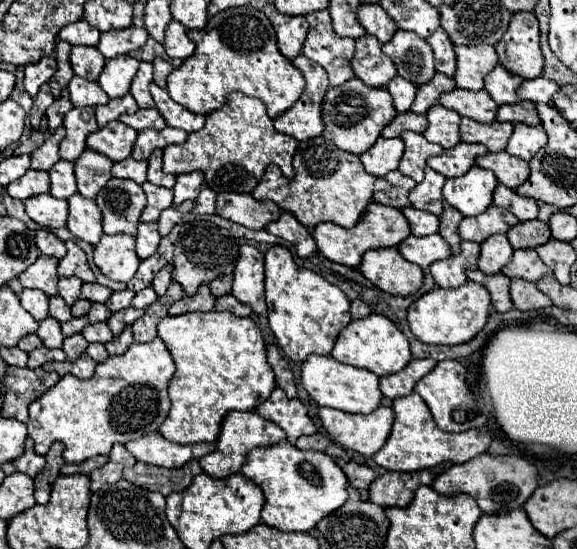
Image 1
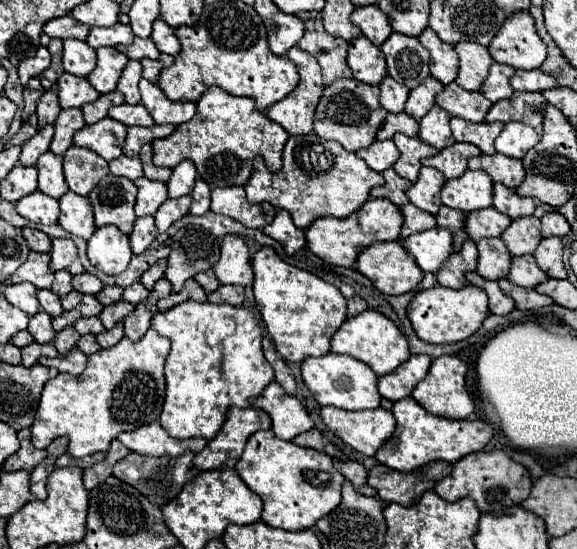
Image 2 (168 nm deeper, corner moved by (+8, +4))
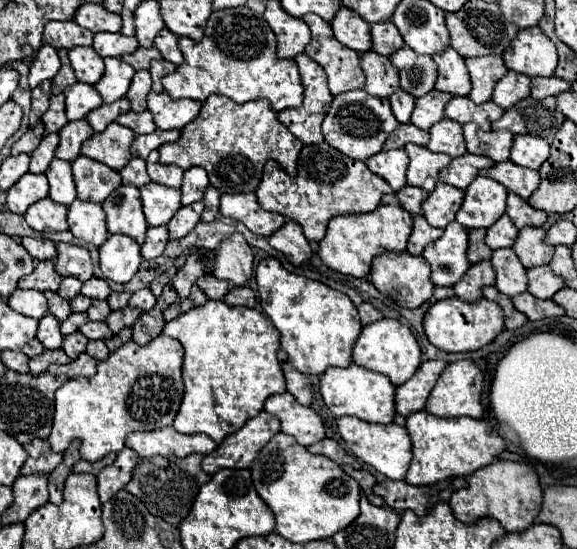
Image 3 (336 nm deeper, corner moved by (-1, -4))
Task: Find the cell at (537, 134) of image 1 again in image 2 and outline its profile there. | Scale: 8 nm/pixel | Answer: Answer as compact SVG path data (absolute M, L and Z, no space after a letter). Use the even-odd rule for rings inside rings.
M507 122L499 138L495 140L497 152L511 156L511 158L523 158L527 150L531 150L541 136L527 124L521 122Z

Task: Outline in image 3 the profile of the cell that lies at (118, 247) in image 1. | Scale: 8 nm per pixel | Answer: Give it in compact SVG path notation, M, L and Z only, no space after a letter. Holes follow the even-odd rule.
M112 234L100 246L100 268L104 278L126 284L142 262L140 246L124 234Z

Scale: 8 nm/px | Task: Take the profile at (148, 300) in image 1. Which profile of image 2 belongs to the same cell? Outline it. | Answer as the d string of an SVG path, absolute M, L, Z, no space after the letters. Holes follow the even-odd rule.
M135 282L131 286L125 288L125 294L123 294L123 300L131 302L131 304L139 304L141 300L145 300L149 296L149 292L145 290L145 286L141 282Z

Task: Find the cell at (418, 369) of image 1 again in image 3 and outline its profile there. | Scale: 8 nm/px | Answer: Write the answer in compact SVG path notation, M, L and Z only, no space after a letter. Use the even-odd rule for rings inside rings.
M426 360L420 364L420 370L402 386L396 388L396 412L402 416L410 416L418 410L424 410L426 400L446 368L446 362L442 360Z

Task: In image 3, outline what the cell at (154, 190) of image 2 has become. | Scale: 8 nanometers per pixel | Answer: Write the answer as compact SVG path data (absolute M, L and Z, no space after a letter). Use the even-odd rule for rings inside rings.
M150 182L140 188L140 194L142 194L144 216L148 226L168 224L172 214L182 206L178 188L168 188L168 186Z

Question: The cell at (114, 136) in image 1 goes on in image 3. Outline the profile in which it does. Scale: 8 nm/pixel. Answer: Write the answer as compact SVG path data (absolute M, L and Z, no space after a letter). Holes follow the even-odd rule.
M112 122L104 132L94 134L82 144L82 154L104 162L112 170L122 170L130 160L130 144L134 140L134 134L130 128L120 126L118 122Z

